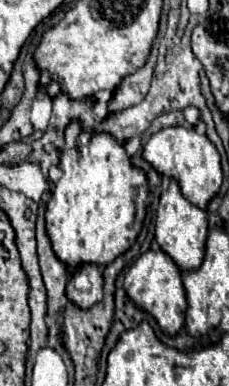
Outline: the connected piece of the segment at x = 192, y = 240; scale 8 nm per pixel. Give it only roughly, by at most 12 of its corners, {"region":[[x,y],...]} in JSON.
{"region":[[177,182],[159,200],[155,242],[183,270],[197,270],[207,212]]}

